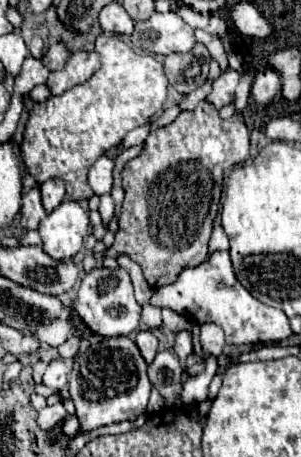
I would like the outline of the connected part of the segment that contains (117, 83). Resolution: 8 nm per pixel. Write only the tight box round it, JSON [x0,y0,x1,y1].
[21,34,167,200]

